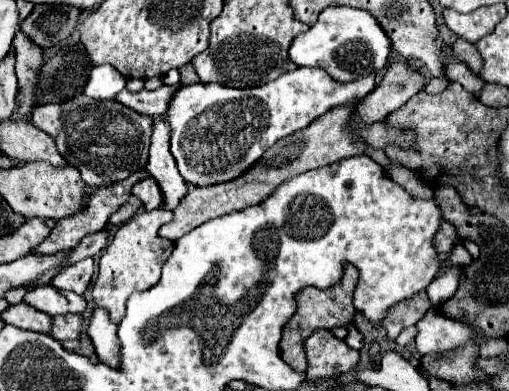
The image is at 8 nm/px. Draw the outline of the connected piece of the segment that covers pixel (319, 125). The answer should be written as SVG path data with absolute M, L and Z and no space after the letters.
M353 105L337 107L335 111L329 111L323 117L319 117L317 121L313 121L309 127L277 141L273 147L269 147L265 151L265 155L253 167L249 167L237 179L231 179L231 181L219 183L219 185L191 187L187 191L187 195L183 197L183 201L175 207L173 221L163 225L159 229L159 235L167 237L171 241L177 241L179 237L183 237L185 233L189 233L191 229L195 229L197 225L201 225L209 219L215 219L215 217L231 213L231 211L245 209L249 205L257 205L263 199L267 199L285 179L291 179L299 173L305 173L305 171L311 171L311 169L317 169L317 167L323 167L323 165L331 165L339 159L363 153L363 149L361 149L363 143L369 143L375 149L383 149L389 143L397 143L401 147L413 145L411 131L393 131L393 129L387 129L385 123L375 123L375 125L367 127L365 131L363 129L349 131L347 123L349 123L351 111L353 111Z

